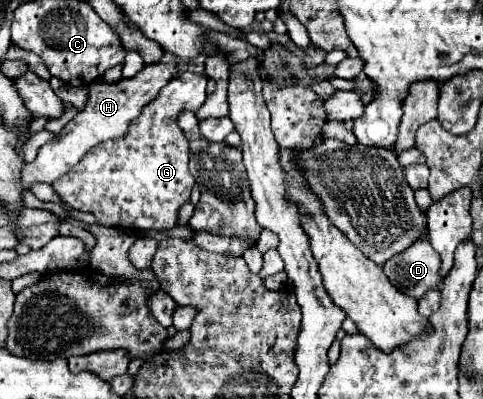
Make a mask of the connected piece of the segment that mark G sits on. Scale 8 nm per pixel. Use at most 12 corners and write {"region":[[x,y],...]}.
{"region":[[177,73],[121,139],[53,183],[101,225],[173,229],[195,185]]}

